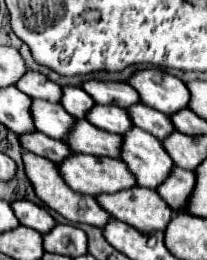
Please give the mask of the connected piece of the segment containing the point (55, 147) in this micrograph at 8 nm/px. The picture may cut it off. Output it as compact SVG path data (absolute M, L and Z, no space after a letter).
M33 133L33 135L23 135L21 137L21 145L25 151L31 151L31 153L37 153L41 157L47 157L55 163L59 161L65 161L69 155L73 155L73 151L69 149L67 143L59 141L59 139L51 139L43 133Z

